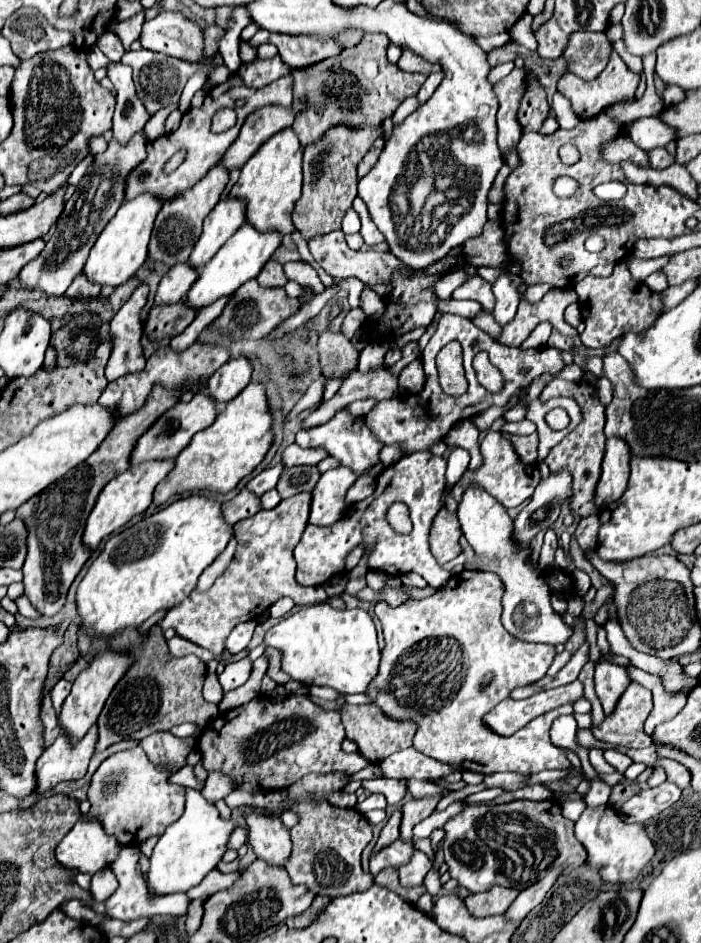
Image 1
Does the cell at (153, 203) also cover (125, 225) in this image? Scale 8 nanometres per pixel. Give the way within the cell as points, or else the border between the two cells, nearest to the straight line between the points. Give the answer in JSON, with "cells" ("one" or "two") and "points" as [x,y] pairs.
{"cells":"one","points":[[138,218]]}

